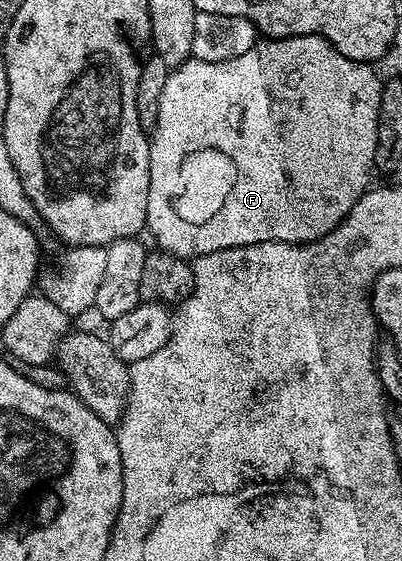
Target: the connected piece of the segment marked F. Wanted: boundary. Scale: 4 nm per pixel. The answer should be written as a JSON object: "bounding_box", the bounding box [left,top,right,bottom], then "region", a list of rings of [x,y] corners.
{"bounding_box":[146,34,383,260],"region":[[[318,34],[309,36],[293,36],[292,38],[263,38],[256,40],[253,48],[249,52],[244,52],[242,56],[237,56],[237,60],[221,60],[220,62],[206,62],[196,58],[188,58],[182,65],[174,67],[168,73],[165,80],[165,89],[161,91],[161,104],[157,112],[157,124],[155,129],[150,131],[149,141],[151,151],[149,152],[149,204],[147,205],[147,224],[146,229],[151,230],[155,237],[154,245],[160,250],[176,254],[179,258],[194,260],[205,256],[209,252],[221,252],[225,248],[237,248],[238,246],[248,246],[258,242],[288,242],[289,244],[303,244],[304,242],[316,242],[321,236],[333,232],[337,224],[341,224],[347,218],[348,212],[357,204],[357,200],[369,188],[367,177],[373,174],[373,163],[375,160],[375,145],[377,144],[377,124],[379,123],[379,105],[381,104],[381,92],[383,91],[383,82],[381,78],[375,75],[376,67],[365,62],[354,62],[348,58],[343,58],[333,44],[319,37]]]}

